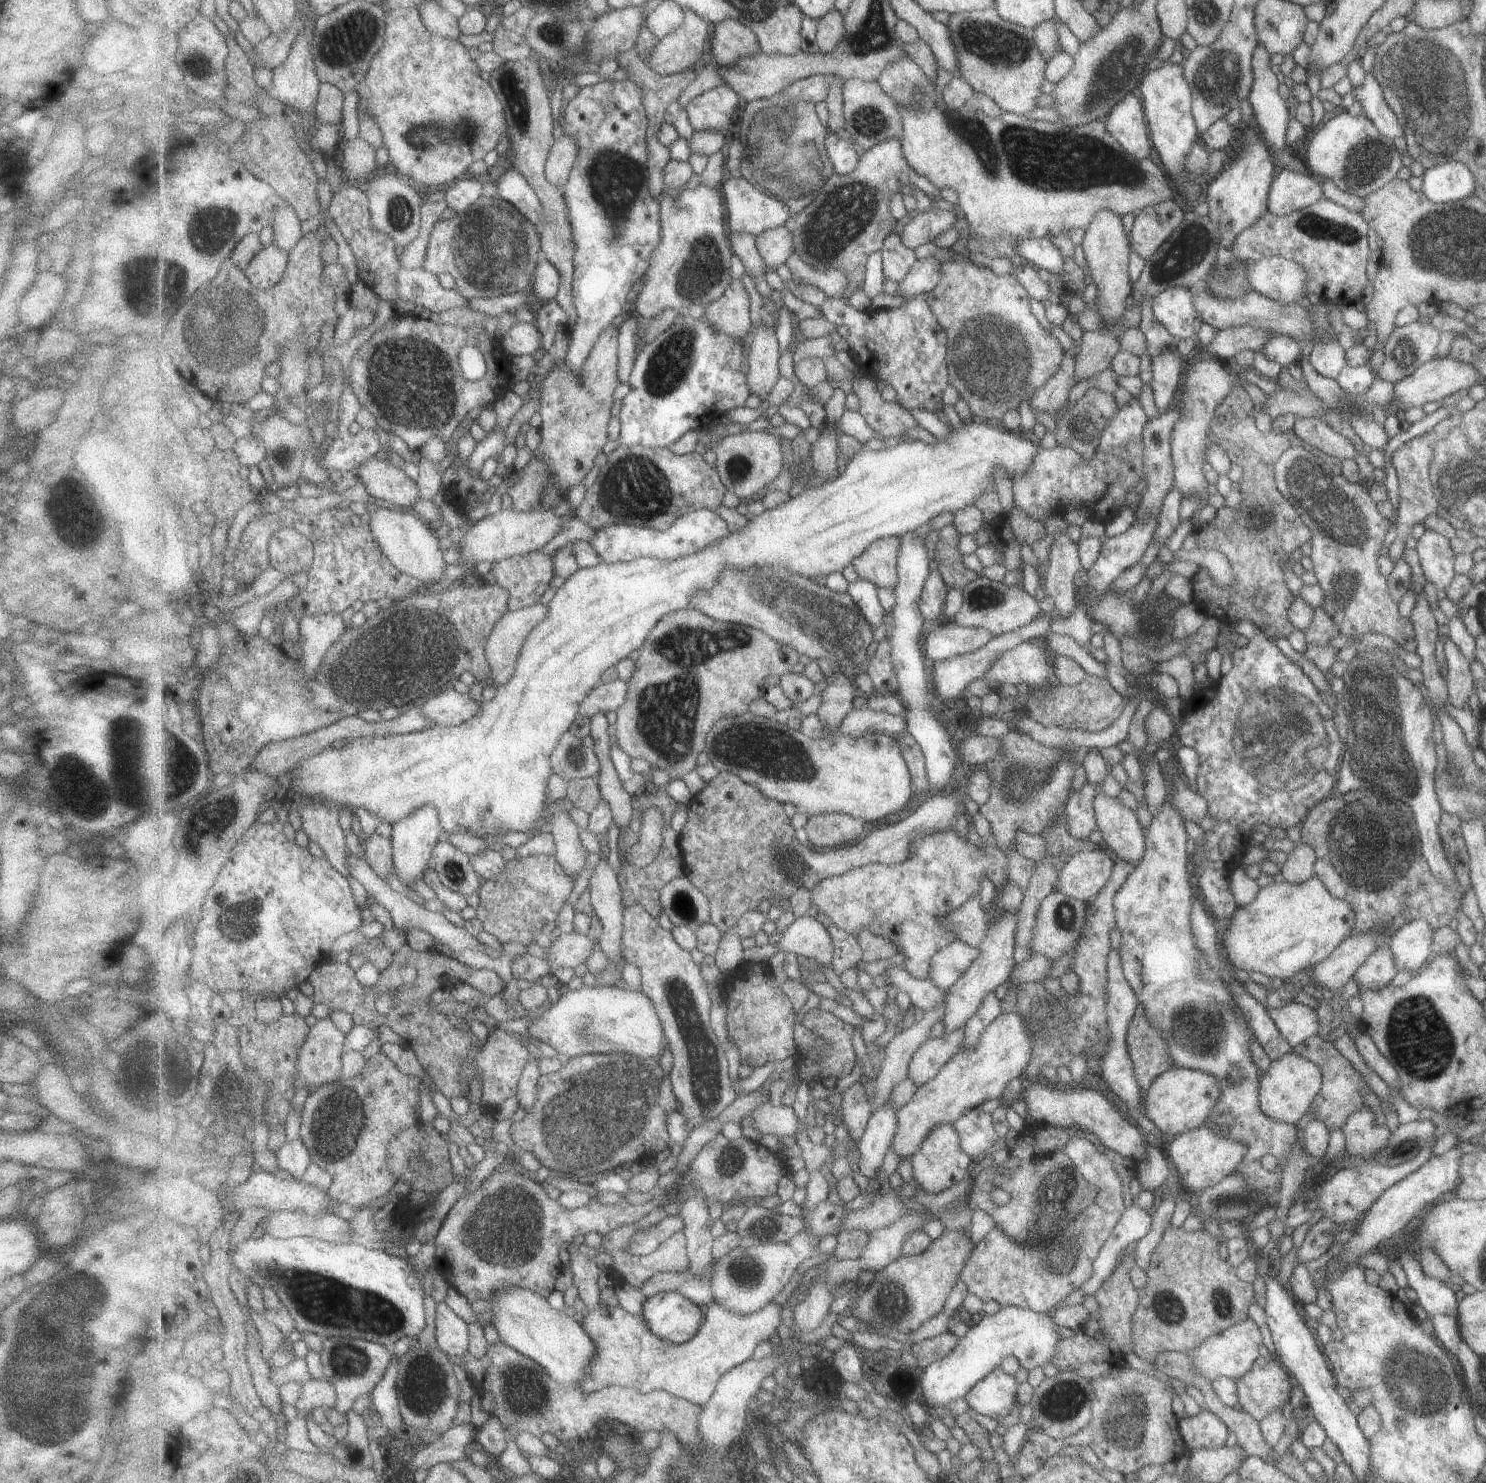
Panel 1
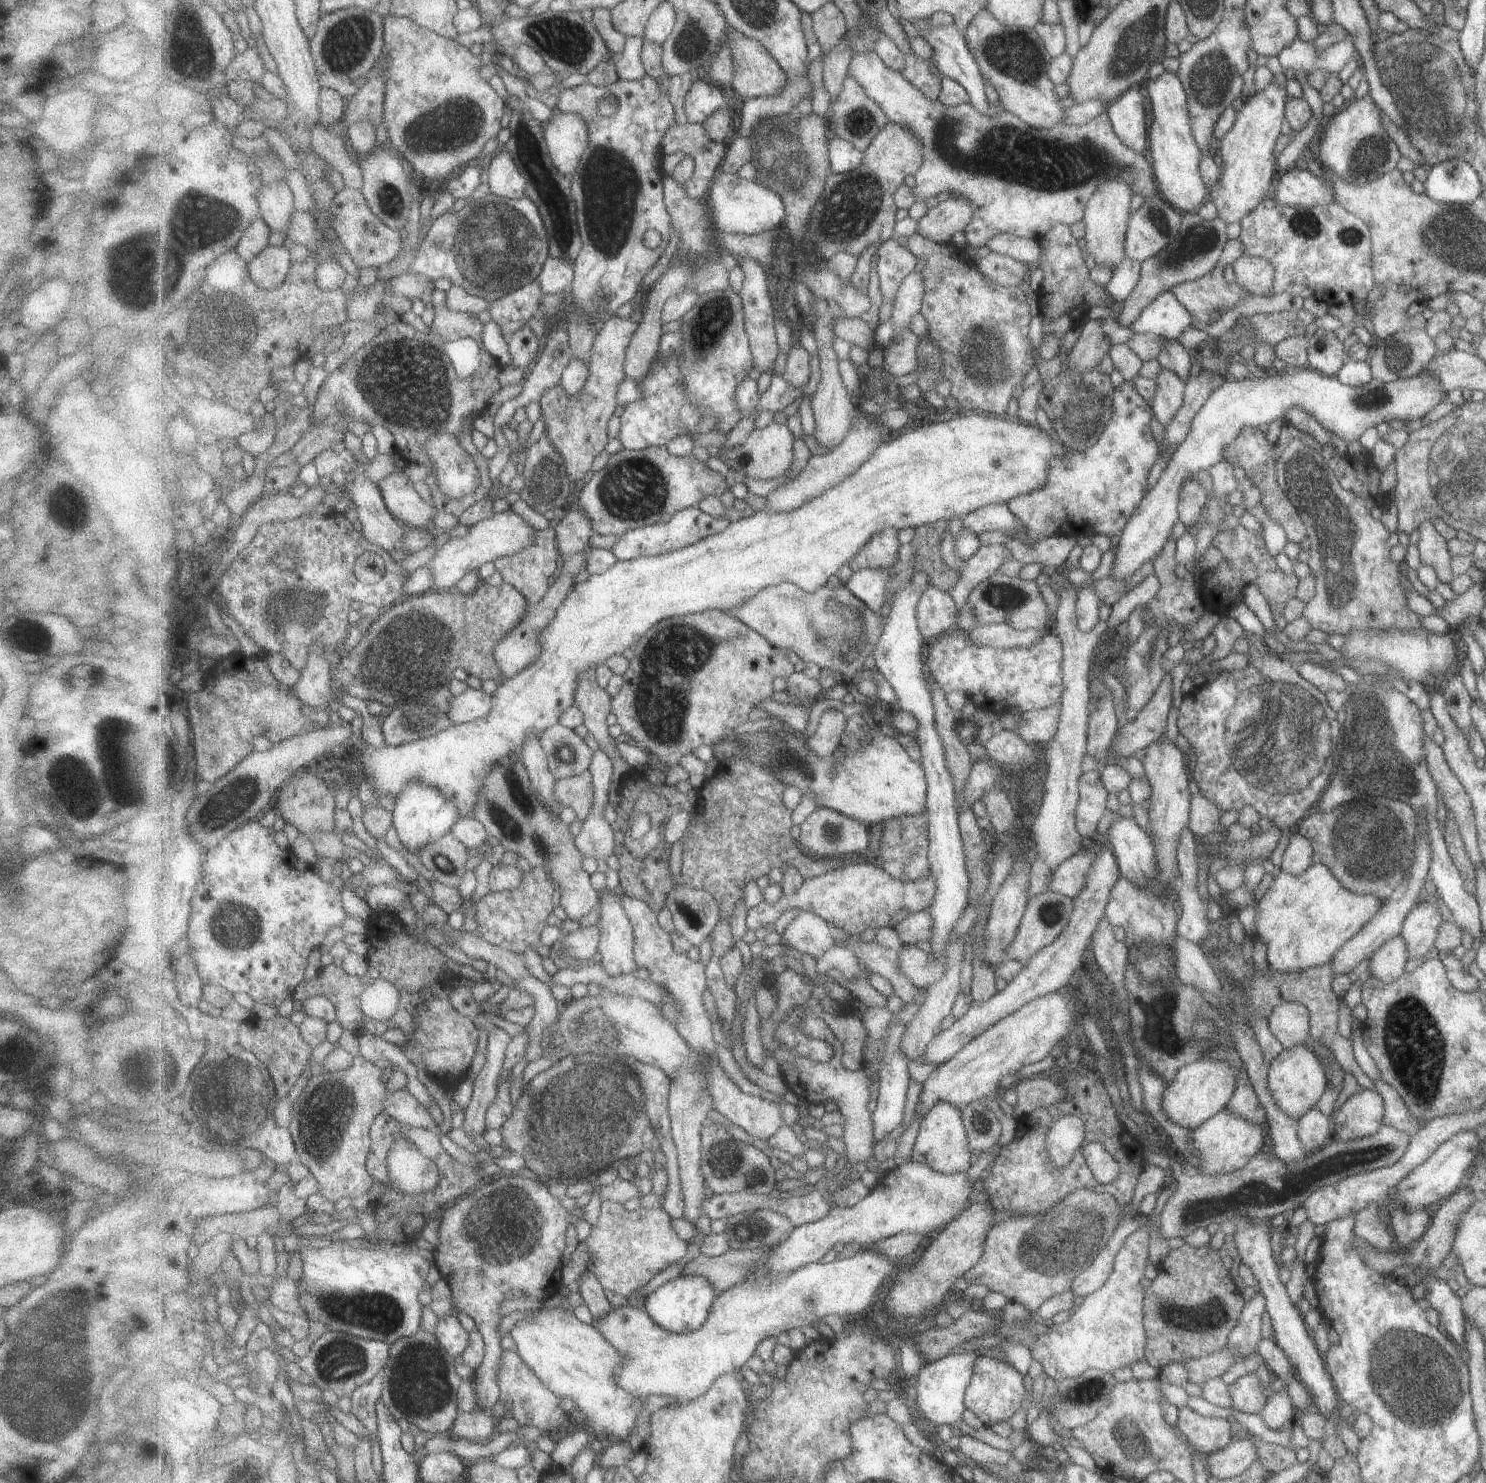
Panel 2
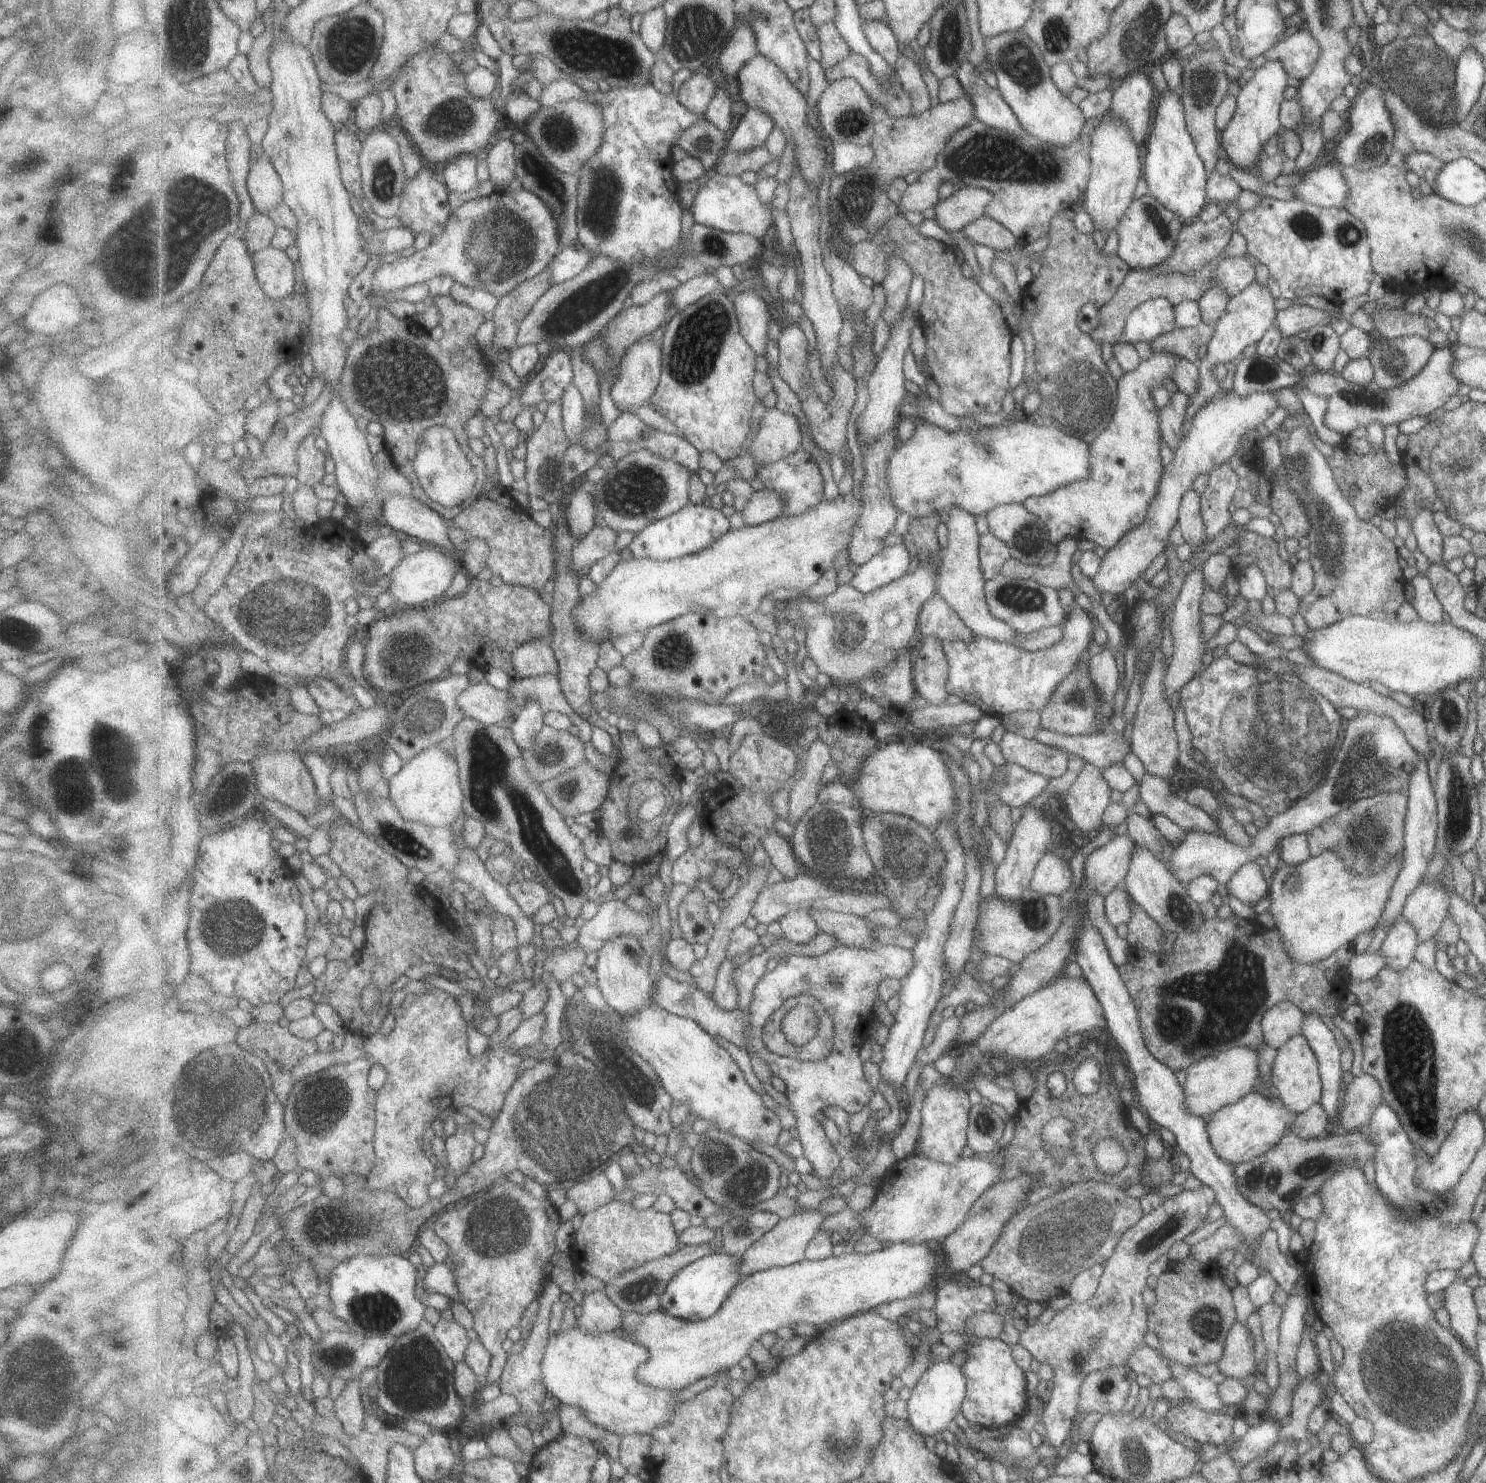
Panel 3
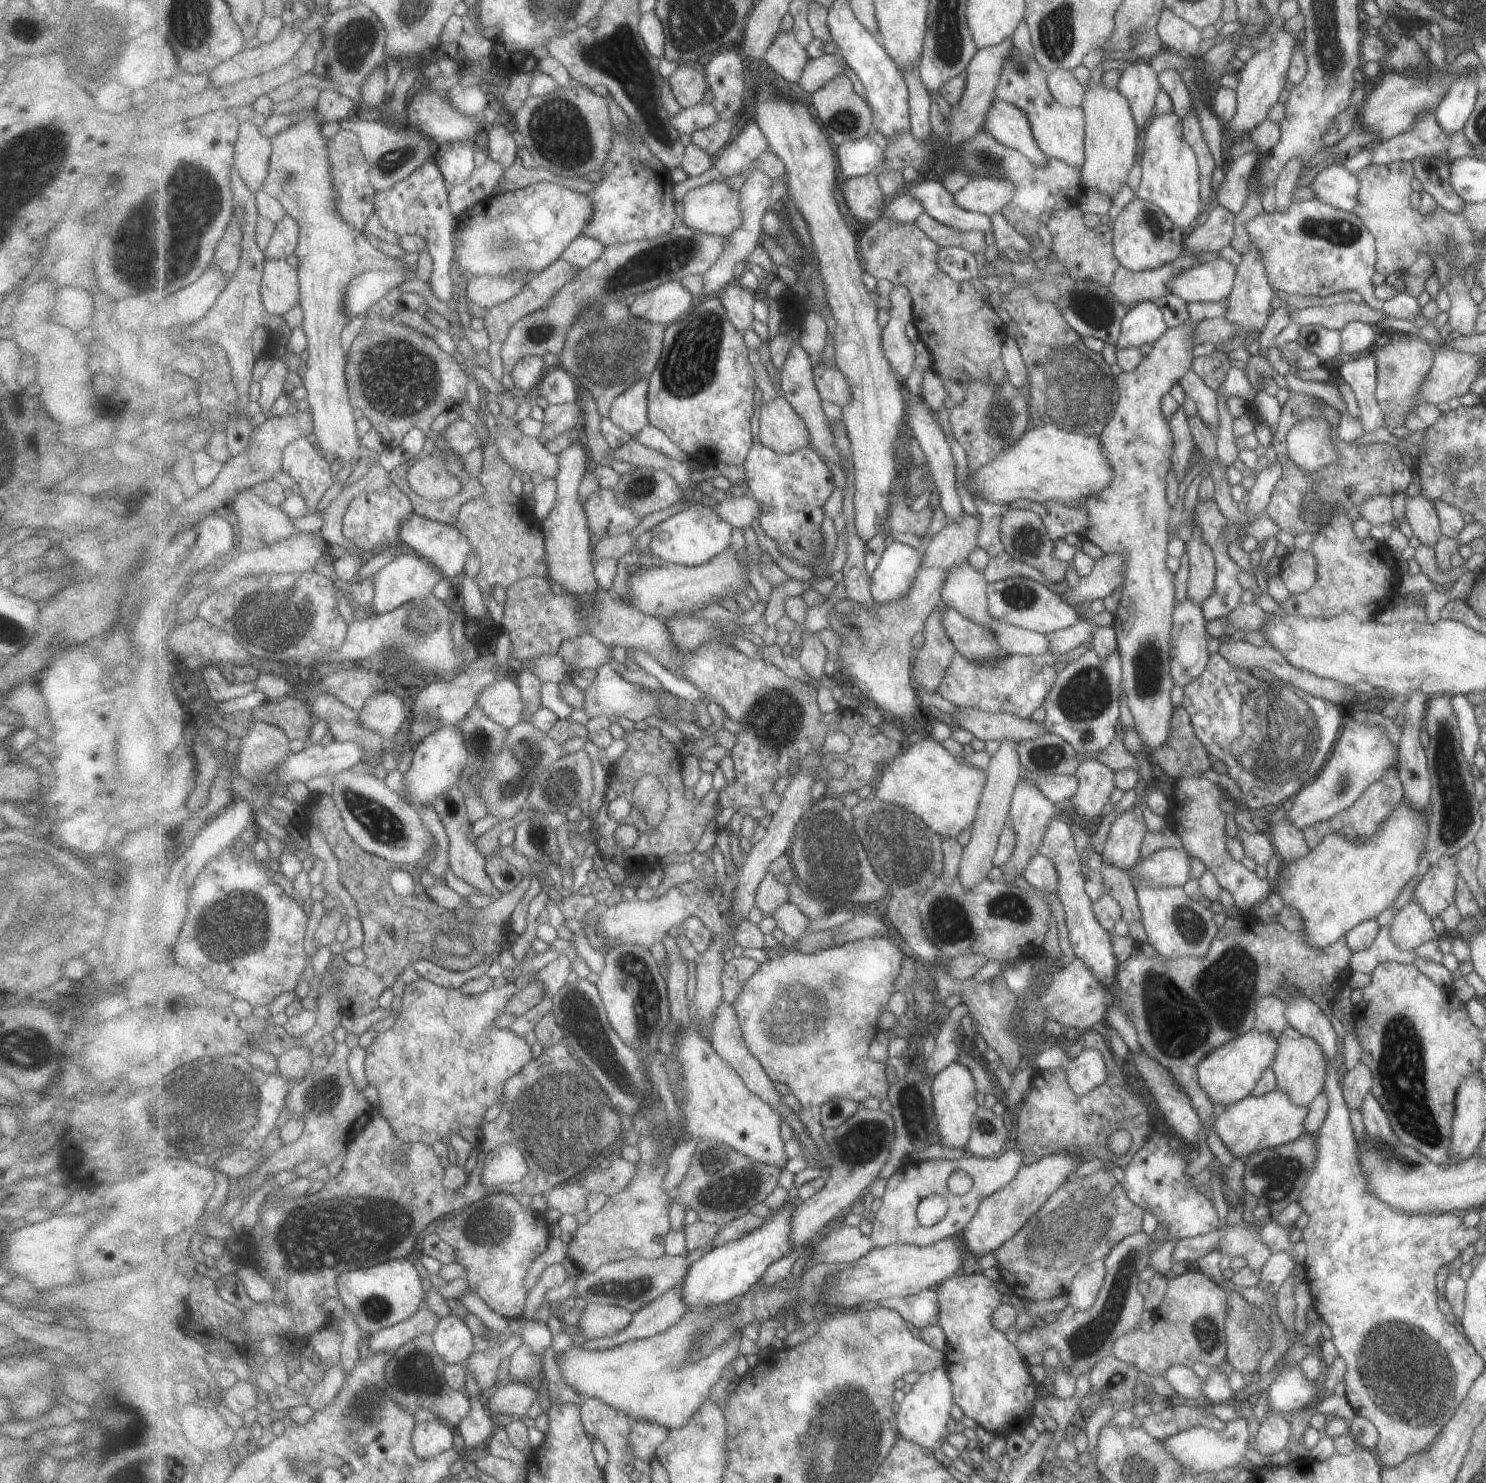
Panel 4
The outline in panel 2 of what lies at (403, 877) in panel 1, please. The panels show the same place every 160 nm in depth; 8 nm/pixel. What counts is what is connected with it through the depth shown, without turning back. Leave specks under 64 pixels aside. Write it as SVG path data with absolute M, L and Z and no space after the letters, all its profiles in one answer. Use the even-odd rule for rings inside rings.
M409 782L405 794L397 798L392 810L392 826L395 828L400 842L411 853L421 852L429 842L442 838L461 819L461 814L453 800L447 800L441 792L429 788L427 784Z

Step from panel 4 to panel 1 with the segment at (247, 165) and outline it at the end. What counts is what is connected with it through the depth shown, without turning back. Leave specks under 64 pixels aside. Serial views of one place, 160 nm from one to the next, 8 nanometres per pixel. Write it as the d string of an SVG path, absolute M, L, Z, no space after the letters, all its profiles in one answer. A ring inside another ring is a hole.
M290 203L281 205L273 218L272 228L275 234L276 248L290 252L304 238L301 220Z

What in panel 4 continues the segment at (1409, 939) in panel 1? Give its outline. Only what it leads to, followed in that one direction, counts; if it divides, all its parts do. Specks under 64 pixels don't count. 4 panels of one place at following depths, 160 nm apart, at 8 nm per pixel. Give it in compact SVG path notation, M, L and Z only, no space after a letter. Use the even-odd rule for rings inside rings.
M1453 855L1439 856L1415 886L1410 902L1421 906L1421 910L1429 919L1440 916L1453 902L1457 878L1457 866L1453 862Z

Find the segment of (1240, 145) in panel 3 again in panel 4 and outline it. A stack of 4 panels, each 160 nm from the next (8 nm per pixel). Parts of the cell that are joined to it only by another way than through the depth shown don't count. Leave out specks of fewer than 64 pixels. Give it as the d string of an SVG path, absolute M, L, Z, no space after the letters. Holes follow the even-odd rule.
M1283 28L1273 33L1274 38L1266 48L1257 50L1243 66L1235 72L1238 79L1235 88L1236 106L1233 117L1223 126L1231 138L1239 138L1247 134L1251 128L1255 128L1259 122L1266 120L1267 110L1276 104L1279 93L1283 90L1286 81L1286 71L1290 62L1291 54L1298 45L1299 36L1286 33Z

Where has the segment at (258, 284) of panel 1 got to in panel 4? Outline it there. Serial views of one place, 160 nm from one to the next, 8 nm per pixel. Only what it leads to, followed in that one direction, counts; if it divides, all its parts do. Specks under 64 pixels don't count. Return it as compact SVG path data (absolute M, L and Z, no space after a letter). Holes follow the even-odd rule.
M266 260L264 263L261 296L265 309L273 315L286 314L294 306L300 305L300 283L297 268L287 260Z

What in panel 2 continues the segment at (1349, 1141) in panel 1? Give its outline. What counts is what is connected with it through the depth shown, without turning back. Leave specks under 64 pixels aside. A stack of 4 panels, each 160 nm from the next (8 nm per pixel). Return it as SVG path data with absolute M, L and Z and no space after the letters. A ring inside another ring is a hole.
M1363 1088L1361 1092L1352 1094L1341 1104L1337 1114L1330 1116L1332 1122L1332 1136L1338 1140L1354 1140L1370 1136L1382 1126L1383 1100L1374 1090Z

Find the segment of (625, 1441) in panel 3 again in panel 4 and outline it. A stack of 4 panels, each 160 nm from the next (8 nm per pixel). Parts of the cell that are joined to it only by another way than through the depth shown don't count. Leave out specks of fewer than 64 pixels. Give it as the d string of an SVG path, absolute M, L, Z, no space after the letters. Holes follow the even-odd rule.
M637 1420L629 1436L629 1446L635 1452L637 1459L651 1464L657 1459L657 1450L669 1438L669 1434L671 1434L671 1428L667 1426L659 1426L647 1420Z

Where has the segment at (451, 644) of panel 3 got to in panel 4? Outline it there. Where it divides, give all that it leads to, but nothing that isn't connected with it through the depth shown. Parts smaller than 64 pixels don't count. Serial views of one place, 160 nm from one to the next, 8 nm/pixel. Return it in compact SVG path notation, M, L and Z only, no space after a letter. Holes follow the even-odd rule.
M545 577L525 578L505 588L506 599L503 605L504 615L501 624L496 624L492 633L481 630L481 632L483 632L481 638L477 640L477 643L474 643L476 651L479 644L483 642L485 635L496 638L501 631L504 630L508 632L508 637L511 642L511 658L521 662L525 662L537 656L558 654L561 649L561 644L566 642L567 638L580 635L593 636L607 647L620 645L625 646L625 648L642 650L645 654L648 654L657 661L665 670L673 674L673 676L681 678L697 688L699 692L703 693L707 703L713 702L720 705L726 712L728 718L741 724L741 732L736 735L736 746L732 748L730 755L735 764L737 782L731 784L731 786L726 785L724 789L719 792L718 804L723 809L732 807L736 810L743 807L763 806L763 794L773 792L773 786L775 786L775 782L777 782L779 778L790 776L792 779L796 774L799 774L803 758L805 758L807 754L811 754L811 752L819 752L819 754L821 754L822 766L819 766L820 774L817 780L825 780L825 782L827 782L830 795L839 796L858 791L865 785L874 787L875 784L881 780L885 766L889 766L889 762L893 762L906 747L905 744L897 742L897 740L887 738L887 736L882 734L881 730L877 728L876 724L872 725L867 722L857 710L840 707L838 711L835 711L833 714L821 712L819 704L815 702L817 689L814 686L807 684L805 681L789 677L781 668L777 668L777 666L763 659L749 658L749 656L745 656L742 652L735 650L731 645L721 644L721 642L717 642L717 640L707 642L707 644L701 644L701 646L699 646L697 650L693 650L693 652L681 652L681 650L677 648L677 642L673 640L673 634L669 632L669 626L667 626L665 620L657 619L655 616L641 612L639 608L631 606L629 602L626 602L619 596L612 598L608 590L604 590L603 588L598 588L598 590L593 592L595 598L593 598L591 612L585 614L579 596L575 596L575 594L571 594L571 592L553 594L549 582L550 579ZM831 730L843 730L848 734L853 744L850 749L851 752L835 754L834 757L831 754L823 754L821 746L823 746L825 736L827 736ZM833 758L840 759L847 765L847 773L842 778L832 778L825 771L825 767Z

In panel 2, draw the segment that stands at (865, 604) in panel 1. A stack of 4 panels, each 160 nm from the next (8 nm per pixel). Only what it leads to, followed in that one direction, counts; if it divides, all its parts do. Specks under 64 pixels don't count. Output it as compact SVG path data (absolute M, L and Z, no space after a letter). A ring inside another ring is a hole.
M894 564L887 568L865 568L854 572L845 585L869 608L879 612L886 604L885 590L889 586L888 580L891 580L889 574L893 571Z

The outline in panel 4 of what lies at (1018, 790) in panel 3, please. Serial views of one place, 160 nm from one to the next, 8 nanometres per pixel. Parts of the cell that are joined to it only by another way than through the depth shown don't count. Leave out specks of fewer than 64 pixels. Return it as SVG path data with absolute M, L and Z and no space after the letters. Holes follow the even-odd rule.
M1023 768L1022 776L1025 780L1033 780L1043 796L1053 804L1070 799L1077 790L1077 780L1074 775L1064 776L1061 774L1041 775Z

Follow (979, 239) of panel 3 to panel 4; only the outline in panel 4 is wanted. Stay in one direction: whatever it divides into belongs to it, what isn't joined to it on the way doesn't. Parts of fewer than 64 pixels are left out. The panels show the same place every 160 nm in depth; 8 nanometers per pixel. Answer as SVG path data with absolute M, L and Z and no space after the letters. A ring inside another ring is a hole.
M924 178L911 181L903 191L923 204L925 213L935 218L941 224L951 228L970 232L979 230L984 234L993 235L993 222L989 216L964 210L955 204L955 194L947 191L942 181L928 181Z

